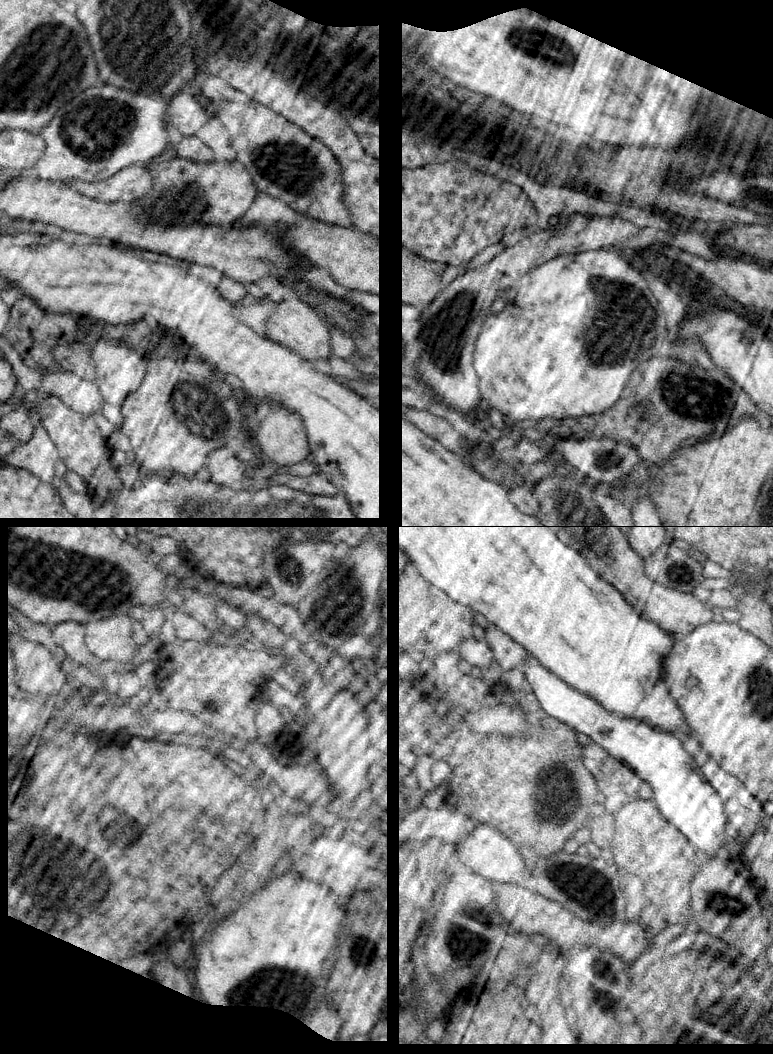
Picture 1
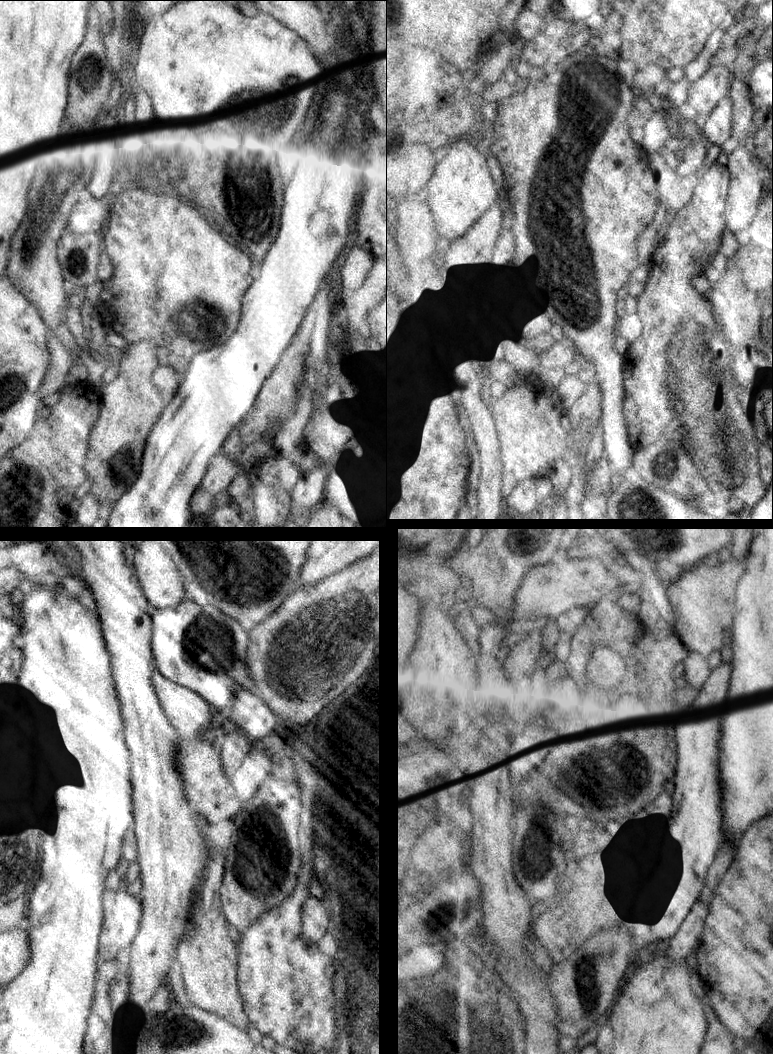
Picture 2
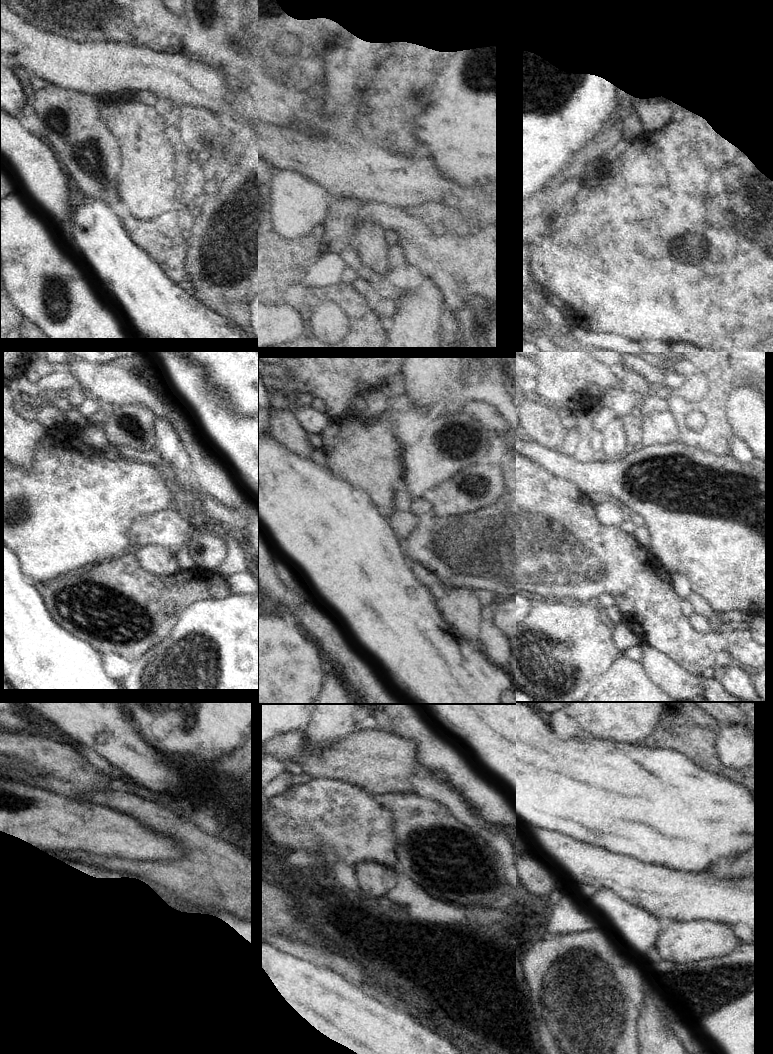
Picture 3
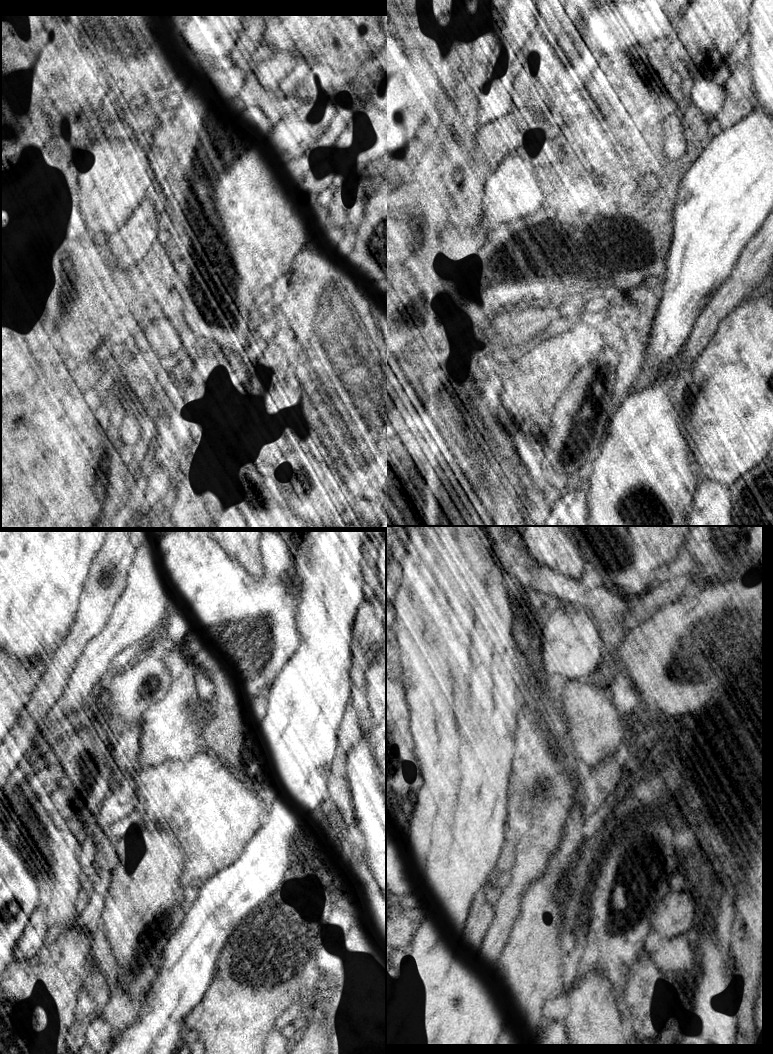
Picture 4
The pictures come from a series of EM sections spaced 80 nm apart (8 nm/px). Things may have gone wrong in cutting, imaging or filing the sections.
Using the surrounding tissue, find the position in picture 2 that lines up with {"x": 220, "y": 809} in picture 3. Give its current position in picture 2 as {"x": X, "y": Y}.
{"x": 344, "y": 6}

